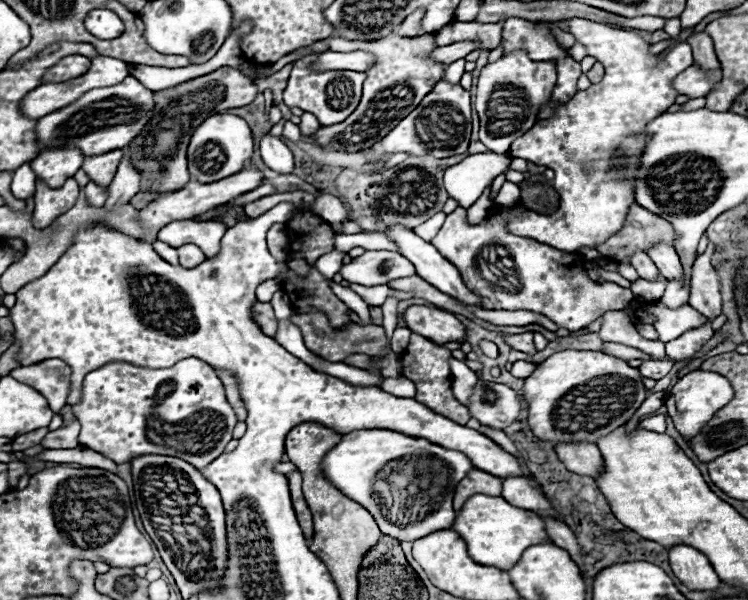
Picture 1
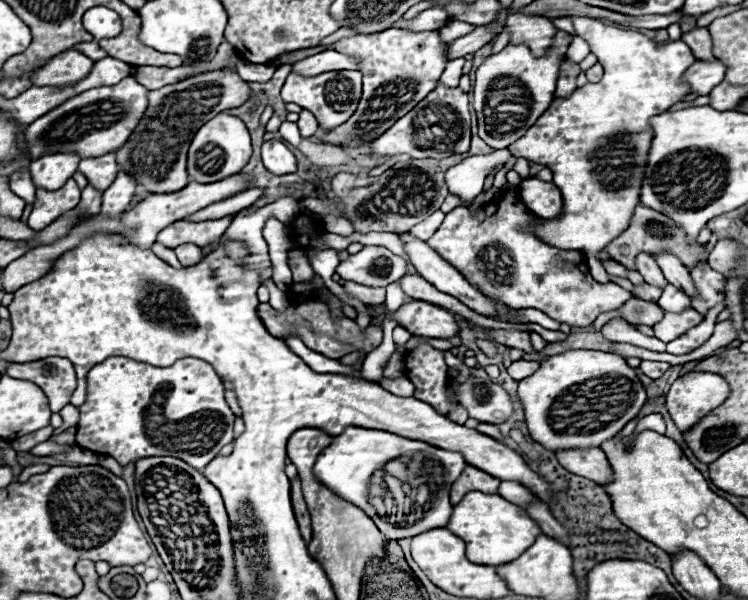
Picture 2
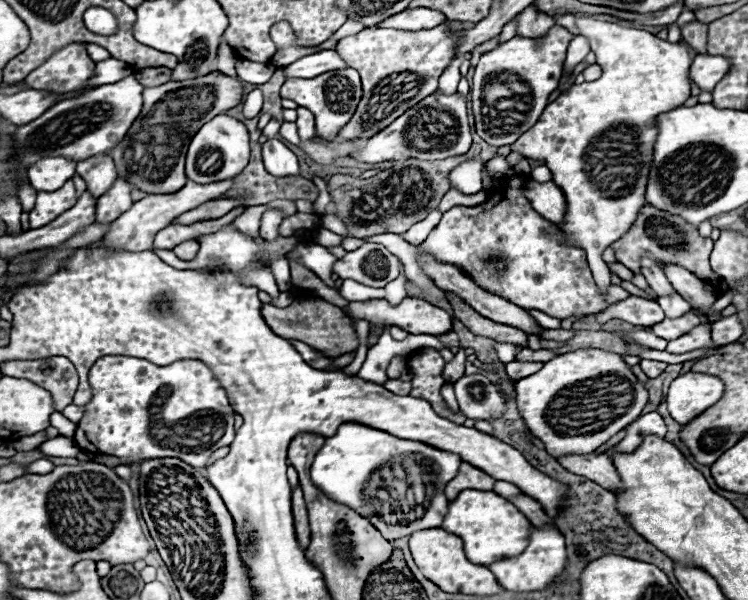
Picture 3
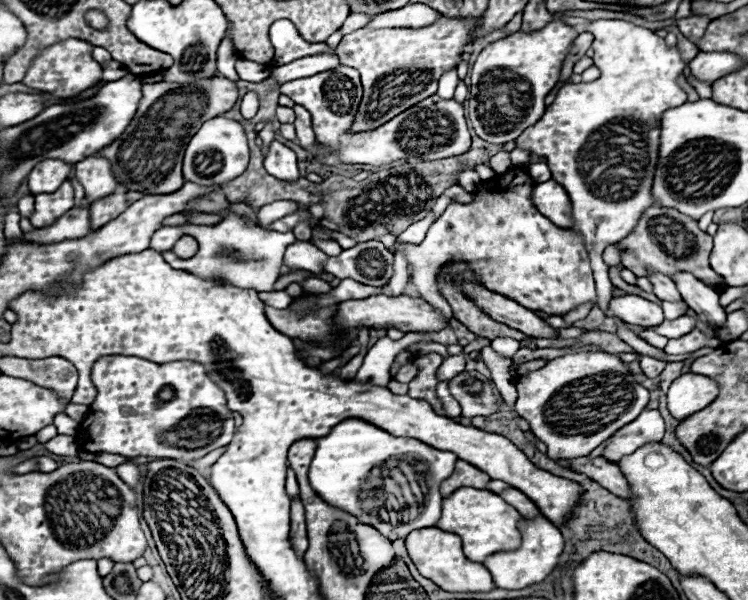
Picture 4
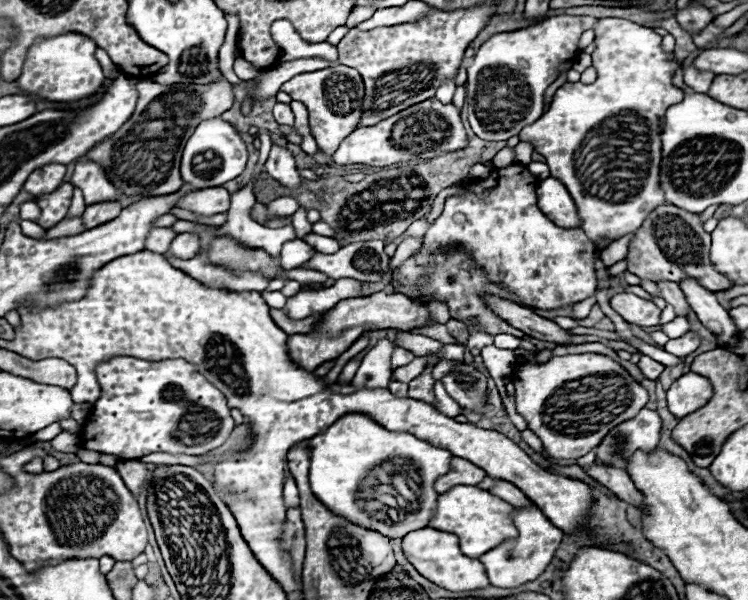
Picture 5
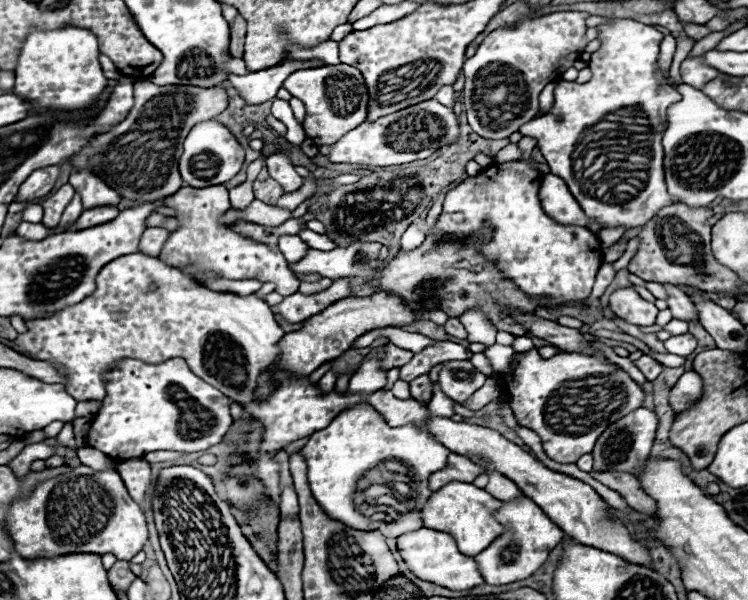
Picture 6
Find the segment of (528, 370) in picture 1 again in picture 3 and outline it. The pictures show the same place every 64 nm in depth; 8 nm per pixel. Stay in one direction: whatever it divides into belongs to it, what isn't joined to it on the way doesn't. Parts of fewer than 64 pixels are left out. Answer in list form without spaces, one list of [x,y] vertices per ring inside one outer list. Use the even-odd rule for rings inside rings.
[[[510,362],[510,364],[506,364],[506,374],[512,380],[520,380],[520,378],[526,378],[526,376],[538,372],[542,366],[544,366],[542,362]]]

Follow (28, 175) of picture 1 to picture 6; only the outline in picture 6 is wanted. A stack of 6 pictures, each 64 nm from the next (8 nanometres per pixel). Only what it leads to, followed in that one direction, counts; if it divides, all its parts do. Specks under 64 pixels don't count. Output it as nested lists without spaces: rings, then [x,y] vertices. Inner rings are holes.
[[[26,204],[24,222],[42,222],[42,206],[40,204]]]

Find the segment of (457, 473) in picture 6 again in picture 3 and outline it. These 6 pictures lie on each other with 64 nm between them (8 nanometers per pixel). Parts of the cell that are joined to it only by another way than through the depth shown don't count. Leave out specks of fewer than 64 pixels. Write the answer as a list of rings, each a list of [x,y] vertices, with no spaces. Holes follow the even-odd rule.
[[[462,462],[460,468],[458,468],[458,474],[446,484],[444,488],[444,494],[448,500],[454,500],[456,494],[462,490],[462,488],[474,488],[474,490],[492,490],[496,480],[492,480],[486,472],[480,472],[478,468],[470,466],[468,462]]]

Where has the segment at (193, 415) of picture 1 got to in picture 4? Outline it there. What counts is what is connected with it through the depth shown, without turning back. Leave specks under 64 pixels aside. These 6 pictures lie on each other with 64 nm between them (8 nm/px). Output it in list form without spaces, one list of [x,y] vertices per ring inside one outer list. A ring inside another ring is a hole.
[[[104,356],[94,364],[92,380],[98,388],[98,396],[90,404],[90,412],[76,436],[80,448],[86,452],[120,454],[124,458],[160,456],[176,460],[198,460],[216,448],[228,446],[236,432],[232,410],[226,406],[224,392],[206,376],[204,366],[198,362],[176,360],[156,364],[136,356]]]

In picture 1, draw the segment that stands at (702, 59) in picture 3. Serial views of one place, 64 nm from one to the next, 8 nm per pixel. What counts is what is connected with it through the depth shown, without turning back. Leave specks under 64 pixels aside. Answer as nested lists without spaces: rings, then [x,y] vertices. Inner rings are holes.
[[[694,64],[694,66],[686,68],[680,76],[676,76],[674,88],[680,94],[686,94],[690,98],[702,98],[702,96],[706,96],[718,84],[720,78],[722,78],[722,68],[706,72],[700,66]]]

